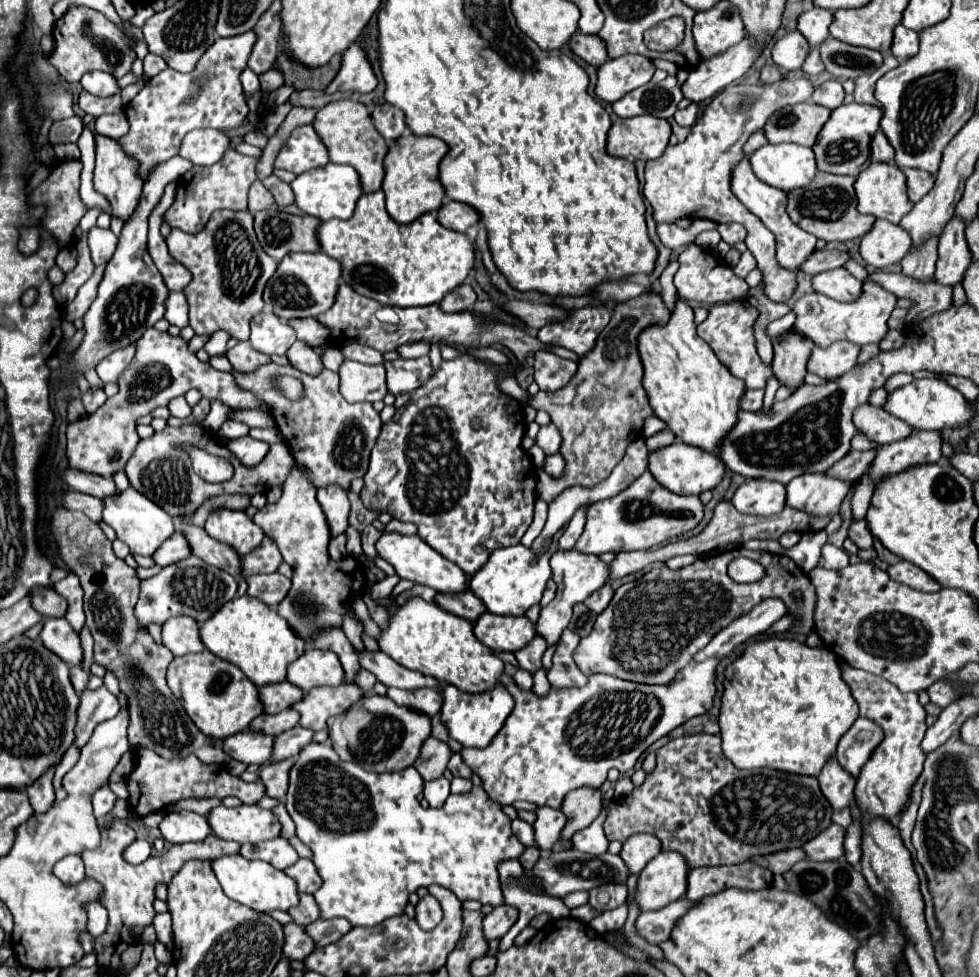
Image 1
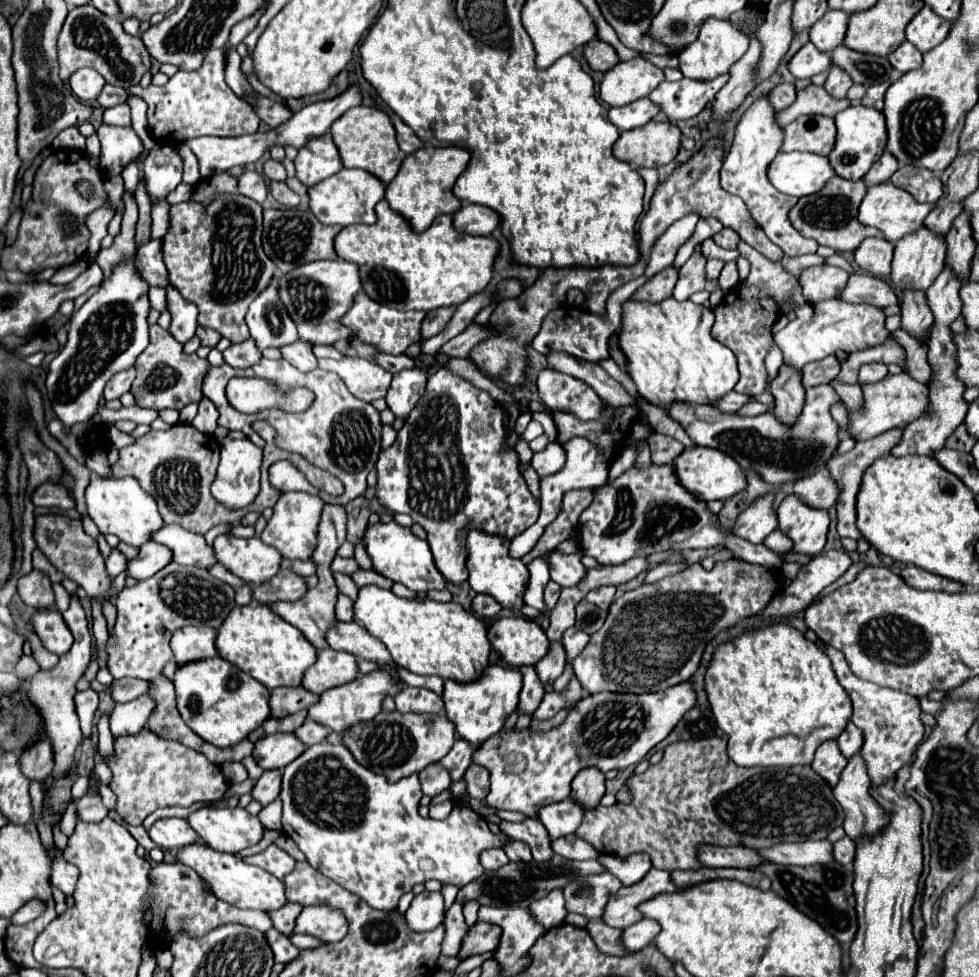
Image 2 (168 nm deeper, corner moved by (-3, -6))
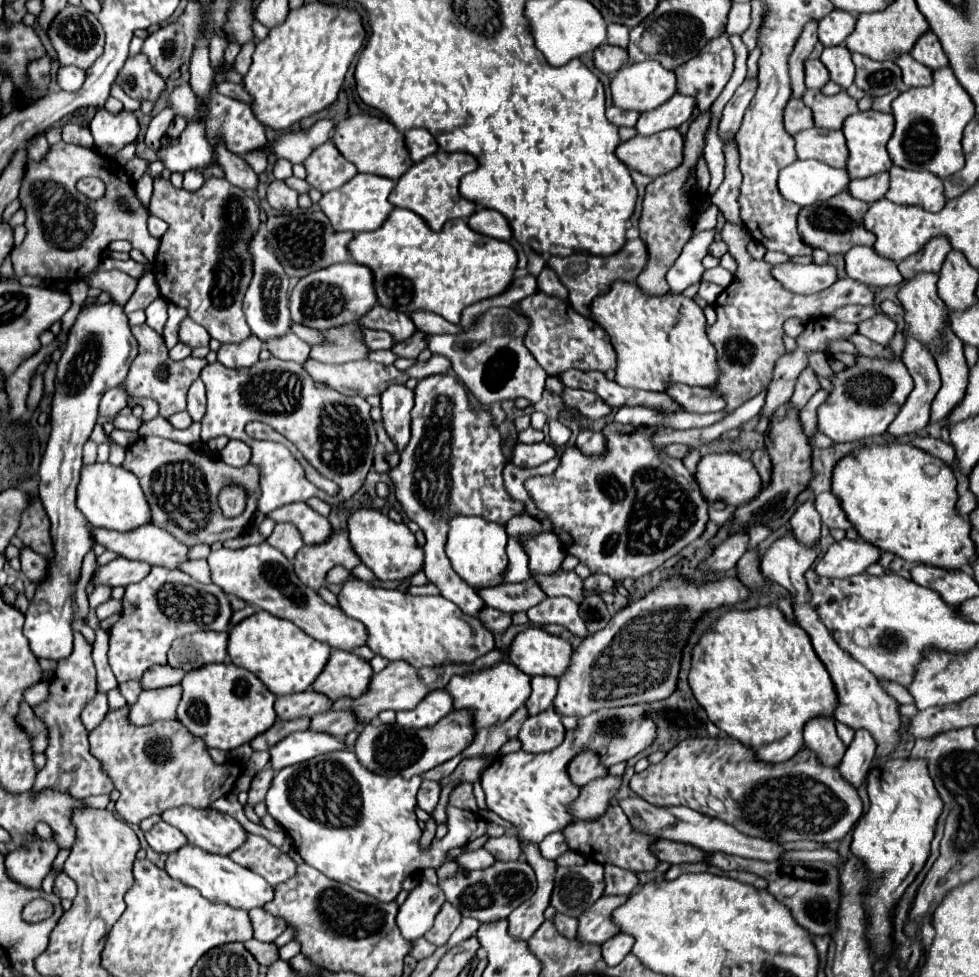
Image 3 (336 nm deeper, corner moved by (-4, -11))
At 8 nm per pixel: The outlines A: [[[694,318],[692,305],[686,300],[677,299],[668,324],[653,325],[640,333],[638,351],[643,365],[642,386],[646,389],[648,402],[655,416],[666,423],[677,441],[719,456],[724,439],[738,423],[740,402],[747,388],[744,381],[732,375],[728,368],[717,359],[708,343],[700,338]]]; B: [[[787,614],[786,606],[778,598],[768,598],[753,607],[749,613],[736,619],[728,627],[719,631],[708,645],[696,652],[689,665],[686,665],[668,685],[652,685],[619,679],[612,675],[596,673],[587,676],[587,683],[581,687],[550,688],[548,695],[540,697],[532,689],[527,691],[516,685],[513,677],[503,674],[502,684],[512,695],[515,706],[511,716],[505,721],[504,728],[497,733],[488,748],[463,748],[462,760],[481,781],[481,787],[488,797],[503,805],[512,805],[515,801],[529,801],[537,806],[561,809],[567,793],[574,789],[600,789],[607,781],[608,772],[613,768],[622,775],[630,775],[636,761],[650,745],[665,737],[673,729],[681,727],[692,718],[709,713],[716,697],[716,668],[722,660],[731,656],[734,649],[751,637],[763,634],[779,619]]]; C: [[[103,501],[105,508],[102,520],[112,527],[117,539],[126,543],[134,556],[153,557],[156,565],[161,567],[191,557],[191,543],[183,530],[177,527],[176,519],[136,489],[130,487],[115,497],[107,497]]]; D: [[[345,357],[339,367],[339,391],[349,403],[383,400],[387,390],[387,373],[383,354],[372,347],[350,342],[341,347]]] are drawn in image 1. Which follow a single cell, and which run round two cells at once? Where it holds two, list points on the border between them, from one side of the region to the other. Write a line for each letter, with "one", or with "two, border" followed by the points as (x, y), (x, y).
A: one
B: one
C: two, border (176, 526), (169, 537), (155, 551), (154, 556)
D: two, border (345, 359), (349, 358), (367, 363), (382, 364)

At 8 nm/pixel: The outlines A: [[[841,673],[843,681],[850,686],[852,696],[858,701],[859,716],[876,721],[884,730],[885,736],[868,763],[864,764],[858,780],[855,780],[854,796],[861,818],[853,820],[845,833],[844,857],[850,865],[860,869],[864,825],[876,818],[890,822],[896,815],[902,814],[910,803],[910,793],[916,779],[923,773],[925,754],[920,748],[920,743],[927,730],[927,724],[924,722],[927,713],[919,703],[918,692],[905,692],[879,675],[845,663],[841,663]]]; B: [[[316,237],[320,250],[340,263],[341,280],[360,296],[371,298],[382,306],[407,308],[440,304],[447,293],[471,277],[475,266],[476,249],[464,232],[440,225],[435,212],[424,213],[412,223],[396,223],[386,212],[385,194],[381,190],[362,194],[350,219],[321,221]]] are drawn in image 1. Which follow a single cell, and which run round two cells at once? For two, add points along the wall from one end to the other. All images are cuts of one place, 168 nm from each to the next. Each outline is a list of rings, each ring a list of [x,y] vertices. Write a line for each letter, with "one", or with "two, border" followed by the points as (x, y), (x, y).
A: one
B: one

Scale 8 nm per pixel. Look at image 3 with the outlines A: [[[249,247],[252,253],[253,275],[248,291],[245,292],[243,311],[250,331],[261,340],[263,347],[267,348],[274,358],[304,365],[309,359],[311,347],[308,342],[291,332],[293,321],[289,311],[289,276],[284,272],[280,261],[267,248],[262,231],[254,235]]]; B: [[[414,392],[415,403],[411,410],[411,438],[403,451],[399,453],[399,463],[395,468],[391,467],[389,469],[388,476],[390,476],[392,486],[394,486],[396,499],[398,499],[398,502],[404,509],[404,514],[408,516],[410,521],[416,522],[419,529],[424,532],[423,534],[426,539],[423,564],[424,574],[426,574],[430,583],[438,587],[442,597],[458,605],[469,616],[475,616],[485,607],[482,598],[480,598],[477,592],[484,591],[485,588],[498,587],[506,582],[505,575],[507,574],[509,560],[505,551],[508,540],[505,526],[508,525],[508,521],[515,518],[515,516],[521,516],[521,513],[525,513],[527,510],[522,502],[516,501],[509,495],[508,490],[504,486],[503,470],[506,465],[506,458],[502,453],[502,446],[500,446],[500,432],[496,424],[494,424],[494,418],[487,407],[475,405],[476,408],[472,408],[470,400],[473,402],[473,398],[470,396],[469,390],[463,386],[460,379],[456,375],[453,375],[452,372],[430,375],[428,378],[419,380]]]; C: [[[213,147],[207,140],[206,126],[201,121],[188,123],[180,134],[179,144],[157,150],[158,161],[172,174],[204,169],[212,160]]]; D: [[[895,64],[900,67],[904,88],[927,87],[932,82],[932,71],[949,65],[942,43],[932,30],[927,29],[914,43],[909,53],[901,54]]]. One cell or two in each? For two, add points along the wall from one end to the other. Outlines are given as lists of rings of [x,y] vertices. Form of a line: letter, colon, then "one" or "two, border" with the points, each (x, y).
A: two, border (290, 332), (288, 331), (279, 337), (267, 339), (263, 343)
B: two, border (504, 527), (479, 515), (458, 514), (448, 522), (445, 555), (453, 569), (476, 592)
C: one
D: two, border (908, 53), (920, 62), (932, 70)

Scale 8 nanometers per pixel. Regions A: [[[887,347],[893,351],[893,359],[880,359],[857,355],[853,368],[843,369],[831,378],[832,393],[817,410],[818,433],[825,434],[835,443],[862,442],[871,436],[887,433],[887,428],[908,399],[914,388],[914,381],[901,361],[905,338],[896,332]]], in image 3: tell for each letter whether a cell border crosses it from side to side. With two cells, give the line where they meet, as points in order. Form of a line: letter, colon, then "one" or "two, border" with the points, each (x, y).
A: one

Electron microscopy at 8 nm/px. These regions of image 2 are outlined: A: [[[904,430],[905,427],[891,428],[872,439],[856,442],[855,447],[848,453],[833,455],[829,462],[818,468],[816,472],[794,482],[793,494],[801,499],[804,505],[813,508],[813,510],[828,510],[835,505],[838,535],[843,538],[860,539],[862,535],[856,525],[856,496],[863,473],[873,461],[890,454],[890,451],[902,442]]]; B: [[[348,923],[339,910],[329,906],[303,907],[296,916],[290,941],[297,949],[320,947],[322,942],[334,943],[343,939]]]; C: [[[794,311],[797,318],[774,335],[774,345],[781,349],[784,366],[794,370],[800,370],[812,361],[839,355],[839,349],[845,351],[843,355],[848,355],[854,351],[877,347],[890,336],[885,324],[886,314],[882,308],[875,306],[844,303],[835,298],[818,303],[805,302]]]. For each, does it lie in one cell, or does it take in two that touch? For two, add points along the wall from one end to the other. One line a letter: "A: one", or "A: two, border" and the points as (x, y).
A: two, border (825, 465), (827, 473), (838, 491), (835, 504)
B: two, border (292, 934), (312, 934), (322, 941)
C: one

